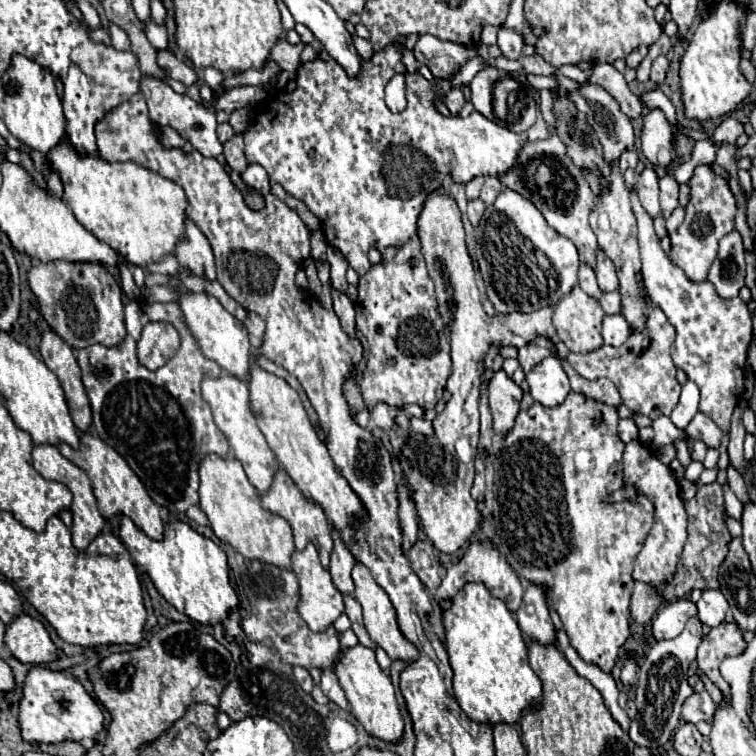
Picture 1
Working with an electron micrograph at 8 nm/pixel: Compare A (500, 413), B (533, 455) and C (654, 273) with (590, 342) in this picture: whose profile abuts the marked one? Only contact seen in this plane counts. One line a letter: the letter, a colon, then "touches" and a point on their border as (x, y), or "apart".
A: apart
B: apart
C: apart

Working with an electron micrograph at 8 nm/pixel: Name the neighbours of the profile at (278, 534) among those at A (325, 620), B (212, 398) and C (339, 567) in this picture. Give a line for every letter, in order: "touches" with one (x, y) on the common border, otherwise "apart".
A: touches (290, 559)
B: touches (246, 474)
C: apart

